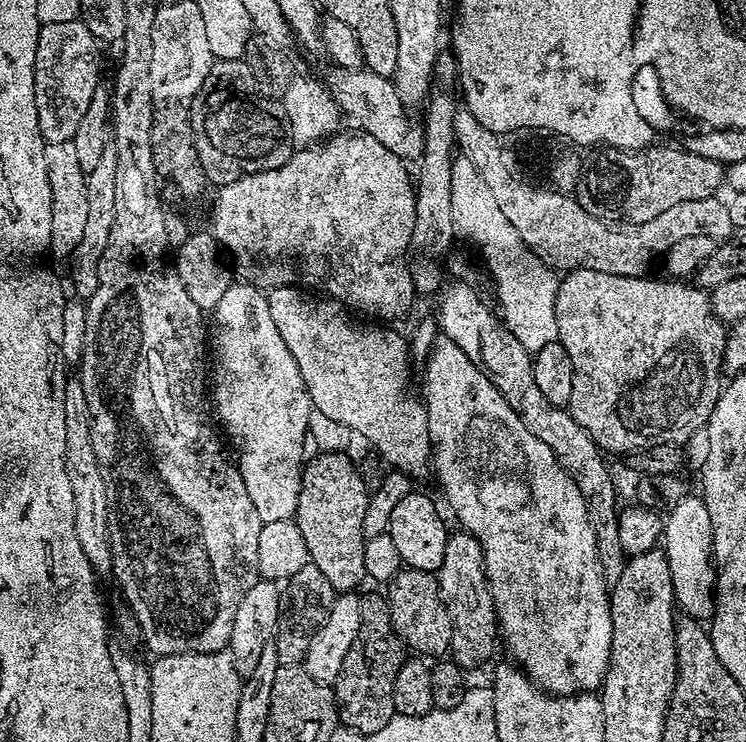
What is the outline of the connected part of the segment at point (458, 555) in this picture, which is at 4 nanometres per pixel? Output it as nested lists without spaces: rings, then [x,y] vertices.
[[[453,531],[446,542],[442,566],[434,575],[440,587],[442,602],[452,619],[451,659],[465,670],[486,663],[496,644],[498,648],[498,625],[494,598],[488,589],[482,546],[478,546],[478,540],[466,531]]]

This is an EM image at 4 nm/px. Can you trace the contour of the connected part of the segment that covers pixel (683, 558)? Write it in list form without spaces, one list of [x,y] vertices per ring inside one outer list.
[[[689,494],[673,506],[664,520],[664,532],[662,547],[668,565],[670,566],[670,578],[674,586],[674,594],[679,611],[685,617],[701,622],[711,621],[716,609],[716,566],[712,559],[712,523],[710,522],[710,510],[706,510],[703,499],[699,495]]]

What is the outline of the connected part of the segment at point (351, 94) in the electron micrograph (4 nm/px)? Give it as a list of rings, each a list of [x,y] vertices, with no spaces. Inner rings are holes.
[[[337,67],[326,77],[326,85],[332,92],[341,112],[349,120],[357,120],[359,127],[368,135],[378,138],[382,146],[399,156],[401,161],[419,161],[424,155],[424,129],[419,123],[412,124],[407,116],[402,98],[398,98],[395,83],[389,77],[379,76],[367,70],[350,70]]]

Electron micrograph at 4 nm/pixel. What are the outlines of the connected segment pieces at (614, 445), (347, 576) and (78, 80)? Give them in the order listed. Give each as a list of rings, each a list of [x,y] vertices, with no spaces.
[[[576,268],[563,273],[558,286],[558,298],[556,299],[556,317],[558,318],[558,340],[564,345],[564,349],[570,354],[570,366],[574,374],[574,382],[570,386],[570,402],[566,405],[568,413],[590,434],[590,438],[605,453],[608,452],[632,452],[639,454],[645,448],[672,444],[675,440],[684,440],[697,435],[707,425],[710,414],[714,414],[714,408],[718,398],[722,395],[722,380],[720,376],[724,372],[724,351],[728,345],[729,329],[723,320],[719,320],[712,312],[712,302],[709,293],[699,286],[691,286],[676,278],[663,278],[664,280],[651,280],[651,275],[643,276],[619,276],[618,274],[606,274],[596,270]]]
[[[322,452],[313,457],[302,469],[294,519],[298,530],[302,530],[309,561],[322,570],[336,593],[352,594],[366,580],[362,521],[370,493],[362,482],[357,461],[352,461],[348,452]]]
[[[77,18],[68,22],[41,23],[38,34],[38,46],[34,58],[34,102],[38,106],[38,126],[42,130],[45,144],[57,144],[74,138],[78,130],[78,122],[82,122],[82,114],[90,106],[90,98],[94,98],[94,90],[101,87],[100,52],[94,34]]]

